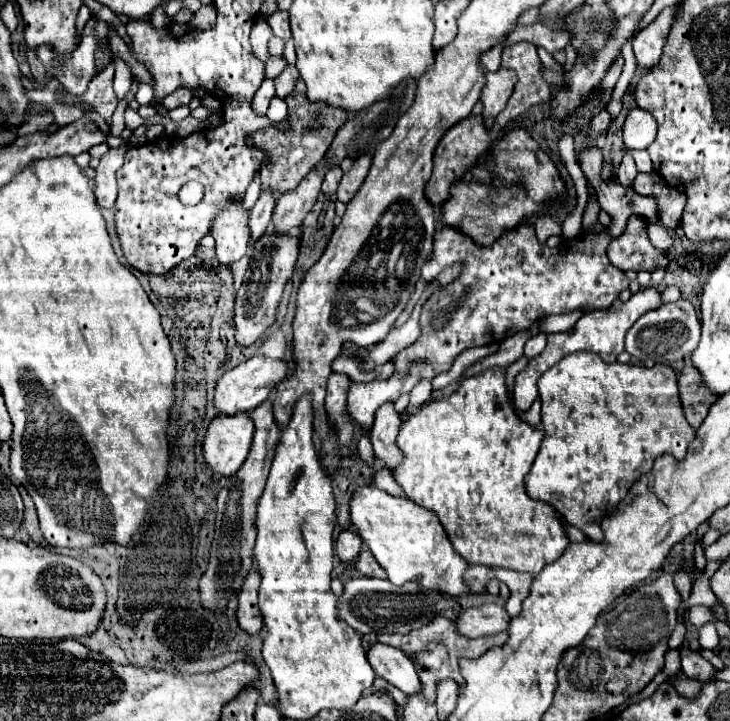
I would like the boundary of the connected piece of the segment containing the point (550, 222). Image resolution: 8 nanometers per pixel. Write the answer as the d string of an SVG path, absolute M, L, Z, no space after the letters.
M540 217L536 221L536 237L538 237L538 241L542 245L546 243L546 239L550 235L560 235L560 231L562 231L562 227L554 219L550 219L550 217Z

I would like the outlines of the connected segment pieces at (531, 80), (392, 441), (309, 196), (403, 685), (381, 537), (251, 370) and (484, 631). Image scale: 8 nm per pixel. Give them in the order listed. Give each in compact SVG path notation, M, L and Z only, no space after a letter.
M508 43L502 51L502 61L506 69L518 71L518 83L506 109L514 109L514 115L518 115L516 111L522 113L526 103L530 109L538 103L550 101L550 87L542 77L542 61L532 43Z
M388 403L376 411L376 419L370 433L376 459L384 461L386 469L390 471L394 471L400 465L400 461L404 461L404 453L400 453L400 447L396 445L396 437L402 421L392 407L394 405Z
M314 171L312 175L308 173L308 177L304 177L304 181L292 193L284 193L284 197L278 199L272 217L274 233L290 235L298 227L302 227L304 217L312 211L316 203L320 185L322 185L322 177L316 175Z
M376 643L368 651L368 661L378 677L386 679L390 685L398 687L406 695L420 693L420 681L414 663L400 649Z
M374 485L360 487L350 503L352 523L358 527L360 537L370 547L376 561L386 569L394 585L418 583L422 589L436 591L448 597L468 597L470 587L464 579L468 561L452 547L440 519L414 501L392 497Z
M254 355L218 379L216 393L214 393L216 407L220 413L228 413L228 415L234 415L238 411L256 409L260 403L264 403L270 397L270 393L276 389L276 385L280 385L286 379L288 379L288 363L286 361L270 359L266 355Z
M488 603L480 607L464 609L456 619L456 629L464 637L484 637L484 635L496 635L500 631L506 631L510 623L510 617L500 605Z

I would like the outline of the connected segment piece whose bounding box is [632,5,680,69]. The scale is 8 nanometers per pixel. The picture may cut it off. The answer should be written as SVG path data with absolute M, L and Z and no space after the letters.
M678 5L672 7L664 7L660 11L660 15L646 27L642 29L632 45L634 45L634 55L640 67L652 67L656 65L656 61L660 61L662 55L662 47L668 41L668 33L672 29L672 23L676 21L676 13L678 13Z

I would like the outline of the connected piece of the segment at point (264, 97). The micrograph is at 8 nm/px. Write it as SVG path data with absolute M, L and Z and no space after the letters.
M266 79L266 81L260 85L260 89L256 91L256 97L254 97L254 105L252 105L252 107L254 107L258 113L266 113L272 97L276 97L276 87L274 87L274 81L272 81L272 79Z

